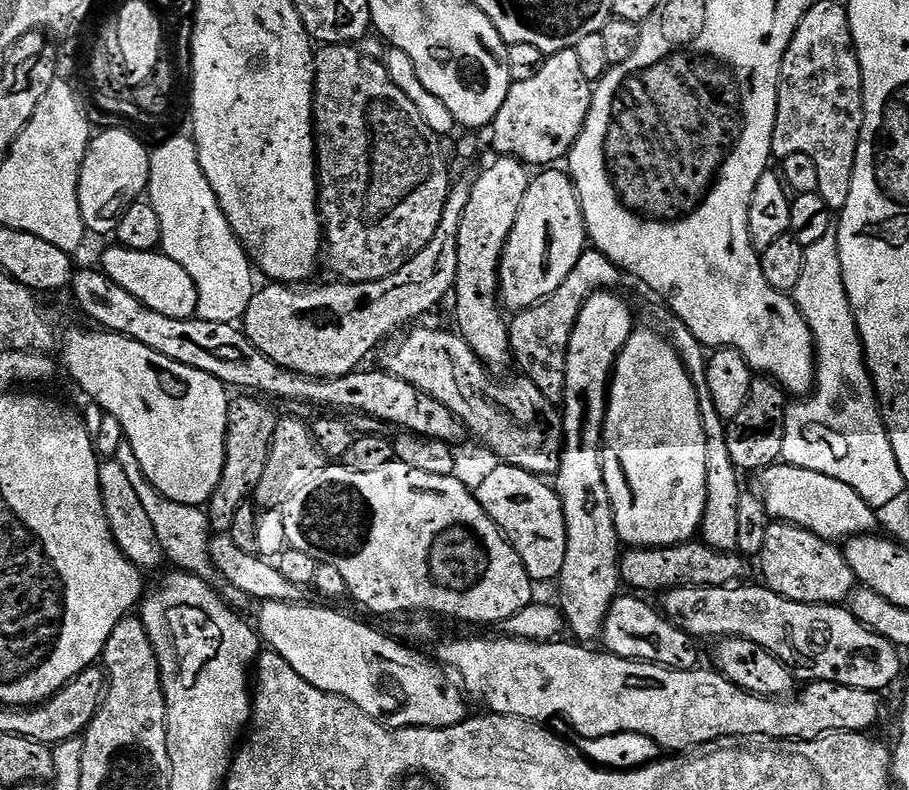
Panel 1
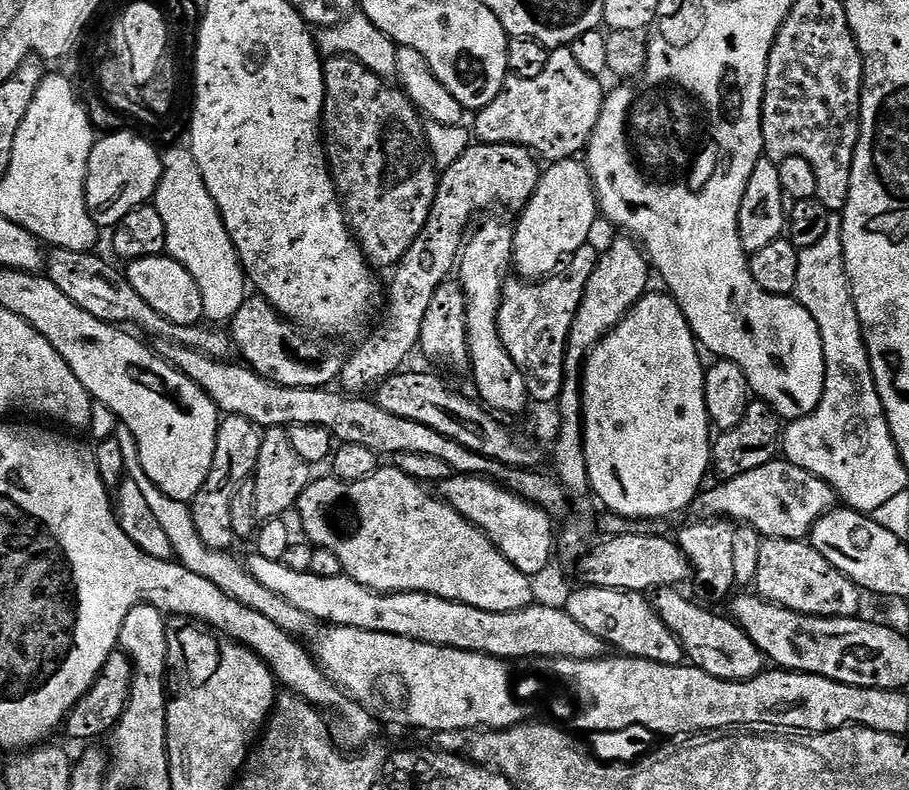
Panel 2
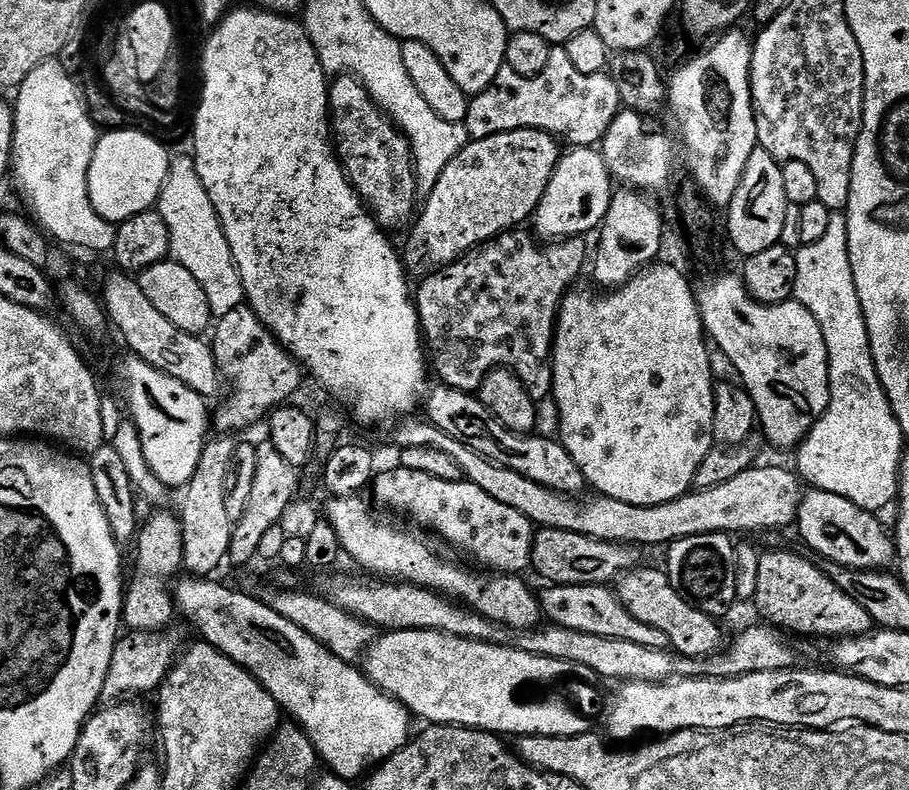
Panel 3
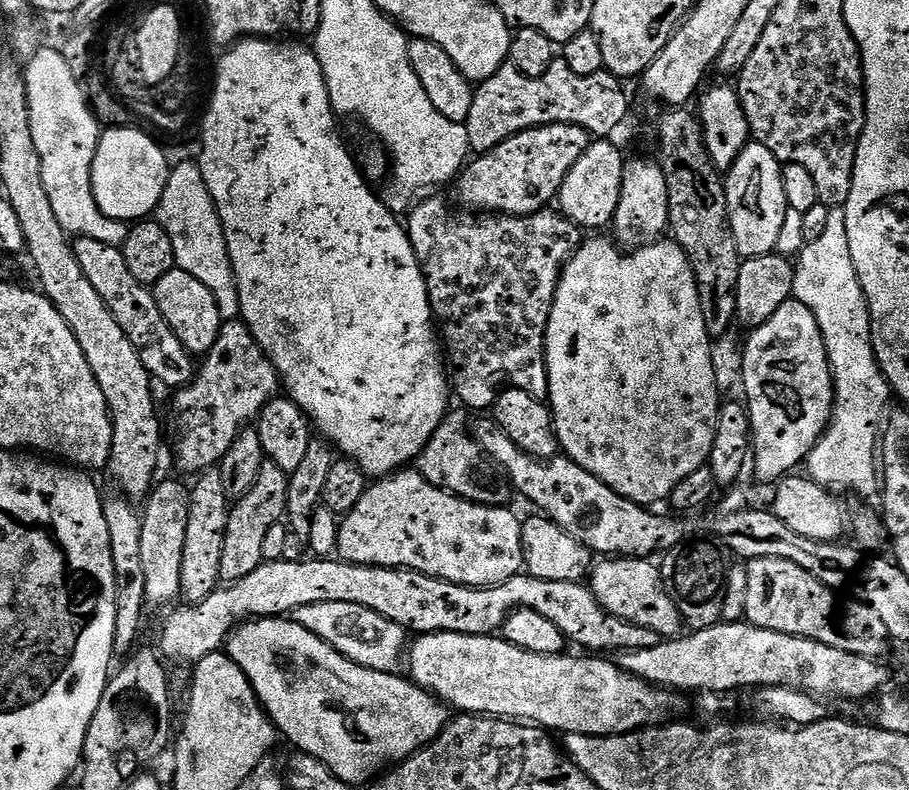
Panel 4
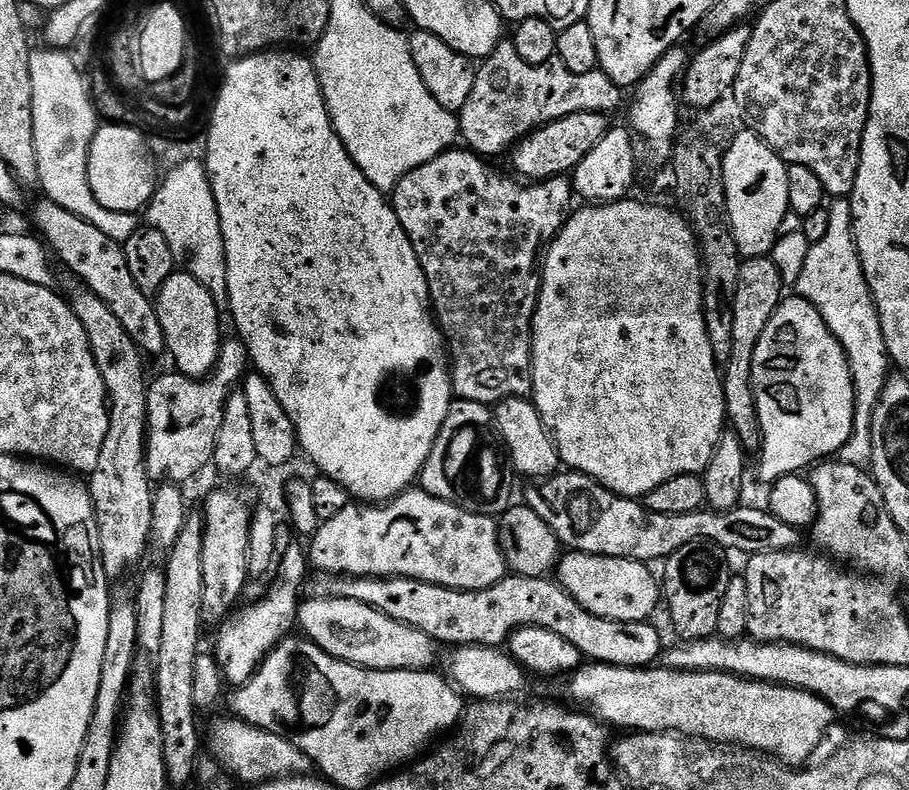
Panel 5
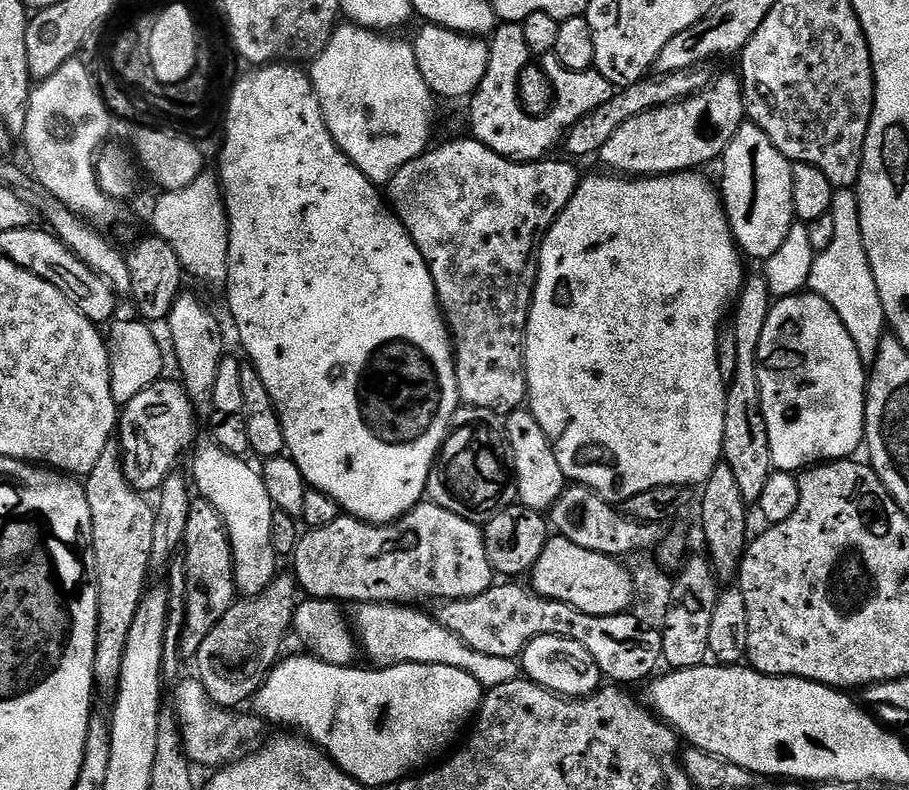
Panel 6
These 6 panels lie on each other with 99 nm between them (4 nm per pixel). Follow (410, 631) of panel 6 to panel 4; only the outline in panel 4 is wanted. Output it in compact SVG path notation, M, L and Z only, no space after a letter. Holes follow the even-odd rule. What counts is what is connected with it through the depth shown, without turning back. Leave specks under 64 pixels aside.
M318 602L310 606L302 606L290 613L291 619L300 624L310 634L318 634L322 642L326 642L338 654L350 658L358 666L366 666L370 670L395 673L401 667L402 657L406 652L406 633L402 626L390 622L390 618L382 618L382 614L374 614L374 610L366 610L366 606L354 606L350 602Z

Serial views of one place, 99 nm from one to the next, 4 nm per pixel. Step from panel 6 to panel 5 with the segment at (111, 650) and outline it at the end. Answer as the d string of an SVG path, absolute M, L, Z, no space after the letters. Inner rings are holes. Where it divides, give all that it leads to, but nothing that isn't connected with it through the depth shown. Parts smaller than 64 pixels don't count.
M79 290L73 296L70 296L70 303L74 314L78 318L78 322L82 322L82 330L86 330L86 338L90 342L90 350L94 354L94 362L98 362L98 374L102 374L102 382L104 389L108 392L108 429L106 430L106 442L102 442L102 455L98 457L98 466L90 474L87 481L88 493L92 495L92 505L96 511L96 521L98 522L98 538L100 539L100 557L102 558L102 566L104 573L109 578L116 578L123 572L128 572L140 559L144 556L144 551L150 548L152 538L152 519L154 518L154 502L152 494L154 491L153 481L148 479L148 467L144 461L144 451L146 450L146 442L148 441L148 385L149 381L144 380L144 363L145 357L142 355L139 346L134 342L134 338L130 338L130 334L126 334L126 329L122 327L122 322L118 322L118 318L114 318L114 314L110 314L110 310L106 306L106 302L102 302L102 298L98 298L92 292L87 290Z

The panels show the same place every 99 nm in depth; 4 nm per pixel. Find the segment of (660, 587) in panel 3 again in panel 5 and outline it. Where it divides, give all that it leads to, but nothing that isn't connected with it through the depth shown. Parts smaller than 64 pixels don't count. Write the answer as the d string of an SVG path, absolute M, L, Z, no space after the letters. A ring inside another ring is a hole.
M565 551L555 569L555 579L564 587L566 594L590 614L614 622L638 622L653 619L656 607L662 604L662 584L643 560L595 556L585 552Z

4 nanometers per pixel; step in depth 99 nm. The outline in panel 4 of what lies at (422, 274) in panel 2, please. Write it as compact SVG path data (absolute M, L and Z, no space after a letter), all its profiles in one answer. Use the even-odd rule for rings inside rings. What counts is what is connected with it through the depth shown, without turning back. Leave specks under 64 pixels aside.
M543 124L537 128L522 130L494 146L489 152L481 152L469 159L455 181L456 196L468 207L465 209L479 210L484 214L528 216L531 212L539 212L551 205L548 204L551 200L553 203L559 197L560 186L566 174L593 140L592 133L574 124Z

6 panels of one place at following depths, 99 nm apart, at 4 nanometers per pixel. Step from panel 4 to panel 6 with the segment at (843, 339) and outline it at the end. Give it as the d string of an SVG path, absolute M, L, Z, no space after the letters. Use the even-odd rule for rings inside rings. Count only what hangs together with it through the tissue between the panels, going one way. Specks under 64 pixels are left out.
M837 188L833 191L830 215L834 218L834 242L830 242L826 250L817 252L808 279L808 288L811 295L820 296L826 302L830 302L830 306L834 306L834 314L842 318L842 326L846 326L850 338L854 338L854 346L858 346L862 362L871 366L878 354L880 340L886 334L886 321L882 310L882 298L878 298L878 282L874 282L870 258L862 242L860 207L853 189Z

